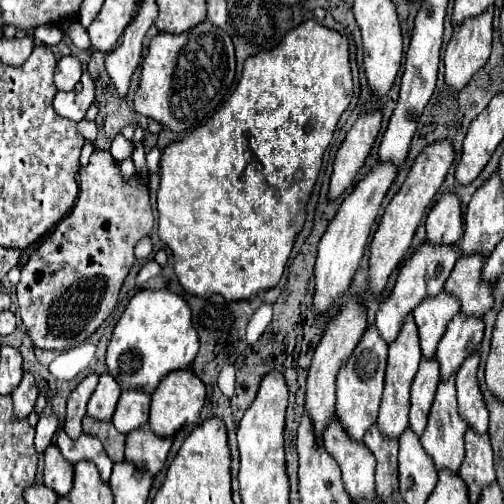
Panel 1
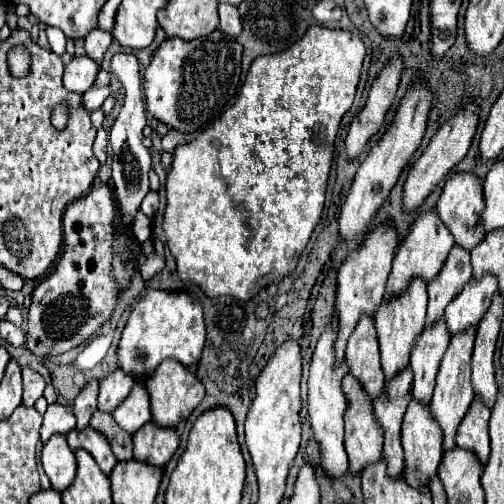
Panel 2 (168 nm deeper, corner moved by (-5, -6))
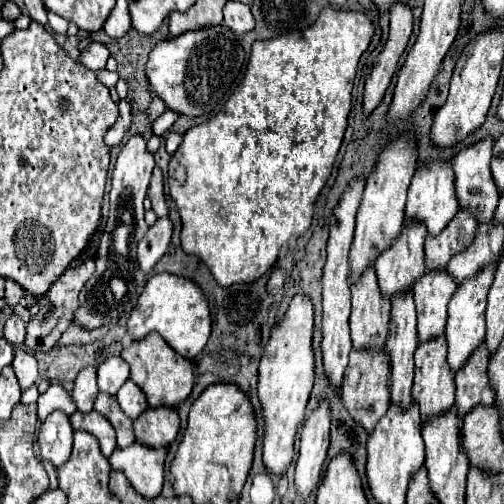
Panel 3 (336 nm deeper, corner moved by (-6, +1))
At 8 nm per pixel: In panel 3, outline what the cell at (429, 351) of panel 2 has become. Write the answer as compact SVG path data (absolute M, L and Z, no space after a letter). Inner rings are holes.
M426 268L412 290L418 312L418 336L420 342L426 342L444 332L448 302L456 290L456 282L446 270Z

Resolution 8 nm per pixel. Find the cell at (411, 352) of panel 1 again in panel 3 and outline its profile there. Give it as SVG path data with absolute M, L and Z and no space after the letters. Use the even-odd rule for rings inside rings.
M414 224L414 228L402 226L394 248L386 248L374 264L380 290L386 298L392 298L400 290L410 290L424 270L424 238L426 228Z

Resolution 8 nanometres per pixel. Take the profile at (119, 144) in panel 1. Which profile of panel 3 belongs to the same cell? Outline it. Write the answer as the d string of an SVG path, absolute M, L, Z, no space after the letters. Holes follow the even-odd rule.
M155 166L146 194L151 200L152 210L158 214L158 218L166 216L169 212L168 202L164 196L163 190L163 172L158 166Z

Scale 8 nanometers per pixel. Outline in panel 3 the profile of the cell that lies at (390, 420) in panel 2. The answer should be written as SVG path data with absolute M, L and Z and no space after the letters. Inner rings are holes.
M400 292L392 300L390 310L390 336L386 340L386 352L392 360L392 380L390 380L390 394L392 402L400 404L402 408L408 408L412 402L410 388L414 380L414 352L418 348L418 330L416 330L416 310L414 310L414 298L410 292Z

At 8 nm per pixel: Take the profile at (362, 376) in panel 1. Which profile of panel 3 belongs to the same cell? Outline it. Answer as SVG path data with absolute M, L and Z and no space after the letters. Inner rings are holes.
M366 268L350 286L350 330L354 348L382 348L388 338L390 302L382 296L374 268Z

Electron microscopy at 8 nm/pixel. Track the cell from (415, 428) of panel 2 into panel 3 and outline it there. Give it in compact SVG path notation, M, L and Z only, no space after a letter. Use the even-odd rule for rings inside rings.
M446 336L420 344L416 354L412 398L420 404L422 420L448 410L454 404L454 372L446 368Z

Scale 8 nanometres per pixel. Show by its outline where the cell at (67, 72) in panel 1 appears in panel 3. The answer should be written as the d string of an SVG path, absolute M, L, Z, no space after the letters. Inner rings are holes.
M92 42L92 44L88 44L88 46L82 50L82 54L80 54L80 62L82 62L88 70L96 72L96 70L100 70L100 68L106 66L108 56L110 56L110 52L108 52L108 48L106 48L104 44L100 44L100 42Z

